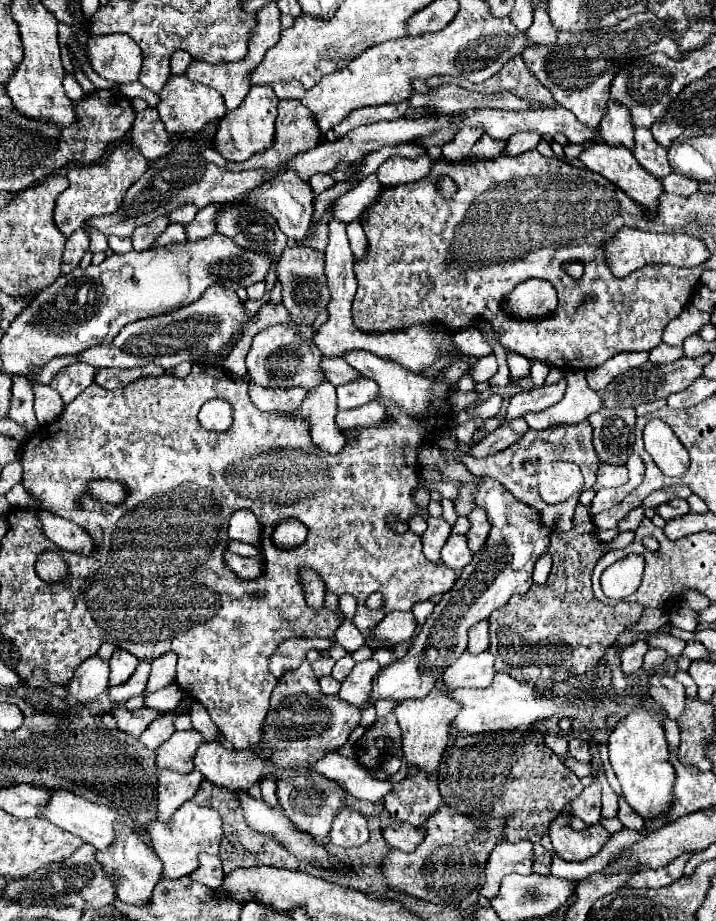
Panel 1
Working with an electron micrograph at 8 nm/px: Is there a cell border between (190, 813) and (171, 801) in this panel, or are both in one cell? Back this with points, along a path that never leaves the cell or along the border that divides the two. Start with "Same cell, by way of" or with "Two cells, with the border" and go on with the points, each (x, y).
Two cells, with the border (156, 819), (165, 823), (170, 823), (171, 819), (173, 818), (173, 815), (186, 802), (190, 801)

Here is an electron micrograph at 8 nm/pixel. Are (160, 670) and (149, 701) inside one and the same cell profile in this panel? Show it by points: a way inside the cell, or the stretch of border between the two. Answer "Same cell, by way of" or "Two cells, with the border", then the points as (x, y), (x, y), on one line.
Two cells, with the border (147, 694), (150, 695), (152, 693), (158, 692), (159, 690), (167, 687), (170, 683), (175, 682)

